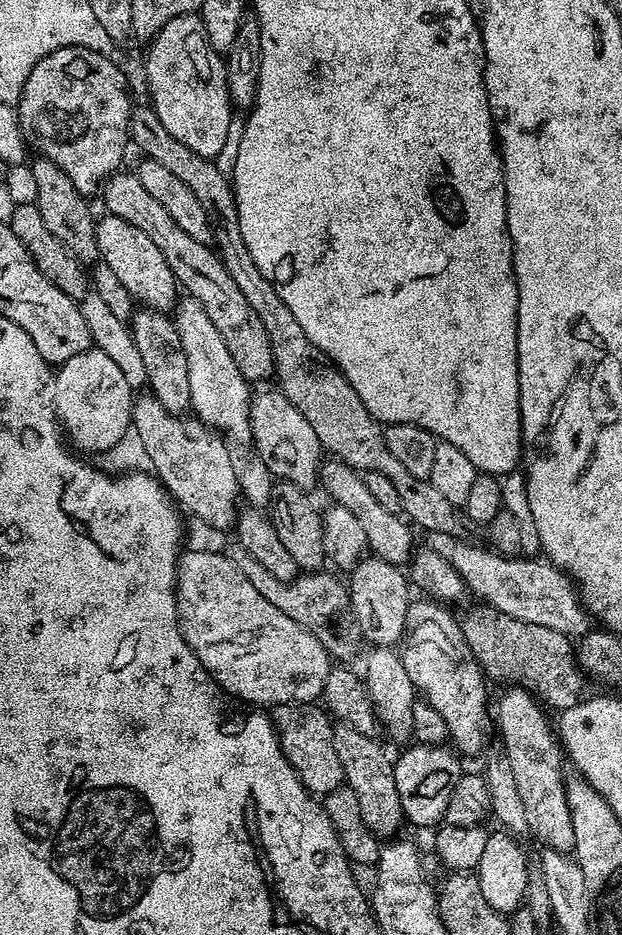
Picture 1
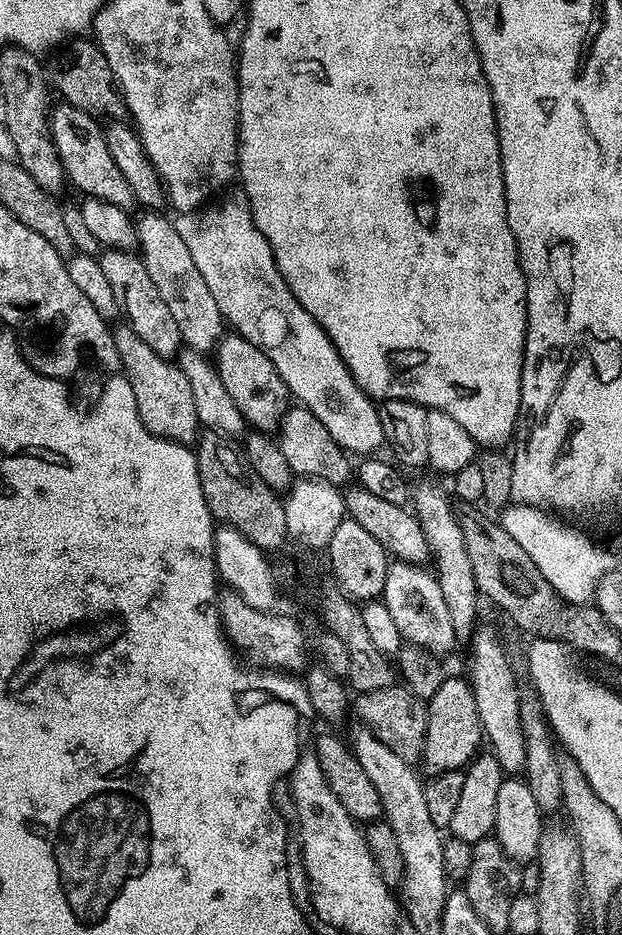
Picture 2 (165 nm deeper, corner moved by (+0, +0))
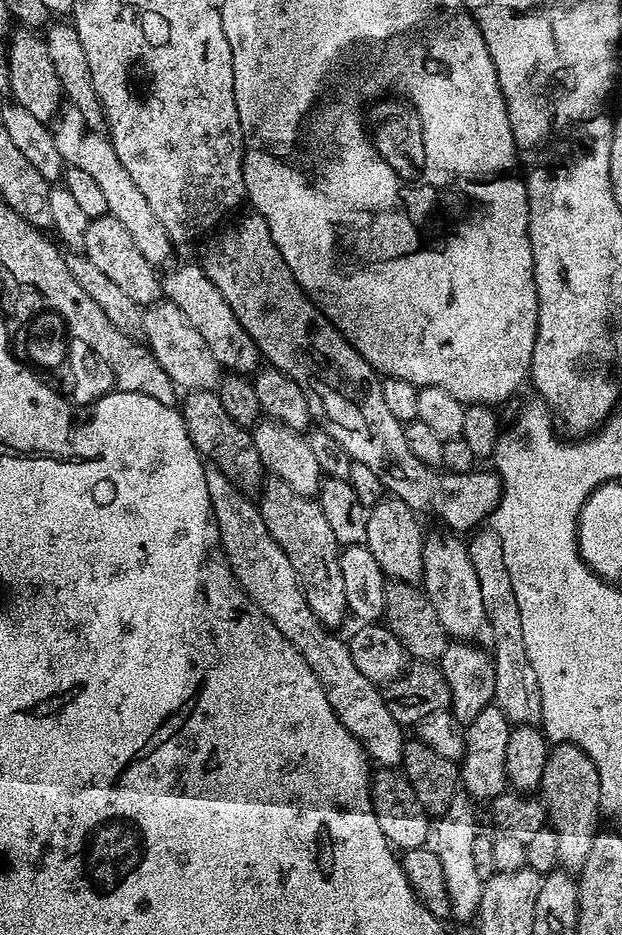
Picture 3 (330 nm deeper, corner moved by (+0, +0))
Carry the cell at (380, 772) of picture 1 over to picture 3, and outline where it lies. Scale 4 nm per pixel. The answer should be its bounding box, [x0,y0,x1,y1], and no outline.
[258,476,348,630]

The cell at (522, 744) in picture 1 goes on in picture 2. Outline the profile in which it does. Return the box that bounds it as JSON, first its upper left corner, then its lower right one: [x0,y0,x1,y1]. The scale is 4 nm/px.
[466,626,526,774]

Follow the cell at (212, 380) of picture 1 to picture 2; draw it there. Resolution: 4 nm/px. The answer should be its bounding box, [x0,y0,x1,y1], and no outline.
[135,210,226,353]

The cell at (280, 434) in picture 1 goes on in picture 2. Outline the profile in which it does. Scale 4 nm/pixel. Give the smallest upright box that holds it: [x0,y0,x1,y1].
[214,334,290,433]

